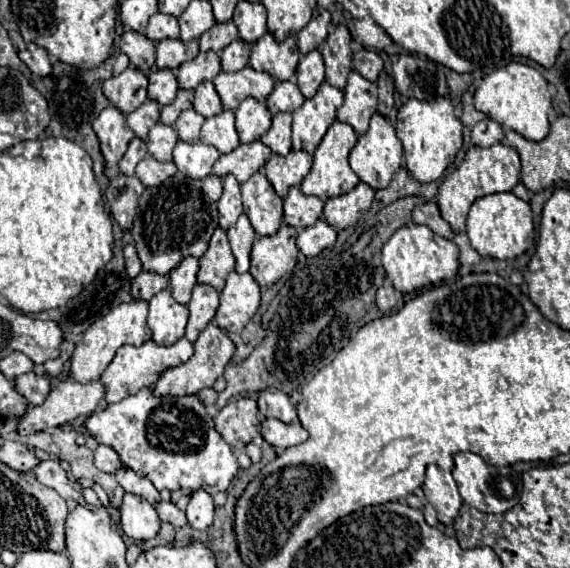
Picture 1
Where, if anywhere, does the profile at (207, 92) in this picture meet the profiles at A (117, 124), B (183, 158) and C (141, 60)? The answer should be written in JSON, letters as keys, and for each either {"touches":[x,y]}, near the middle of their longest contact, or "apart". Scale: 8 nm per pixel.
{"A":"apart","B":"apart","C":"apart"}

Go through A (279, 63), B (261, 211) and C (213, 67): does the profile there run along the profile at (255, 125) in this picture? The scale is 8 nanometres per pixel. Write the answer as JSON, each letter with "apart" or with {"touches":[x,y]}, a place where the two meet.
{"A":"apart","B":"apart","C":"apart"}

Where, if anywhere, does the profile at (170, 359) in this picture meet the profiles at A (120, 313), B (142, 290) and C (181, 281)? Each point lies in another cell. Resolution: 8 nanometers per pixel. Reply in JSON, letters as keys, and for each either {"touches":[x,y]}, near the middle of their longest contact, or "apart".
{"A":{"touches":[116,351]},"B":"apart","C":"apart"}

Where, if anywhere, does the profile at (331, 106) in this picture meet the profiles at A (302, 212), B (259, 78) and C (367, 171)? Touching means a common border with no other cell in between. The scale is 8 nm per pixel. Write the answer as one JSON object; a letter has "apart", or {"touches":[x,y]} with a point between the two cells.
{"A":"apart","B":"apart","C":"apart"}

